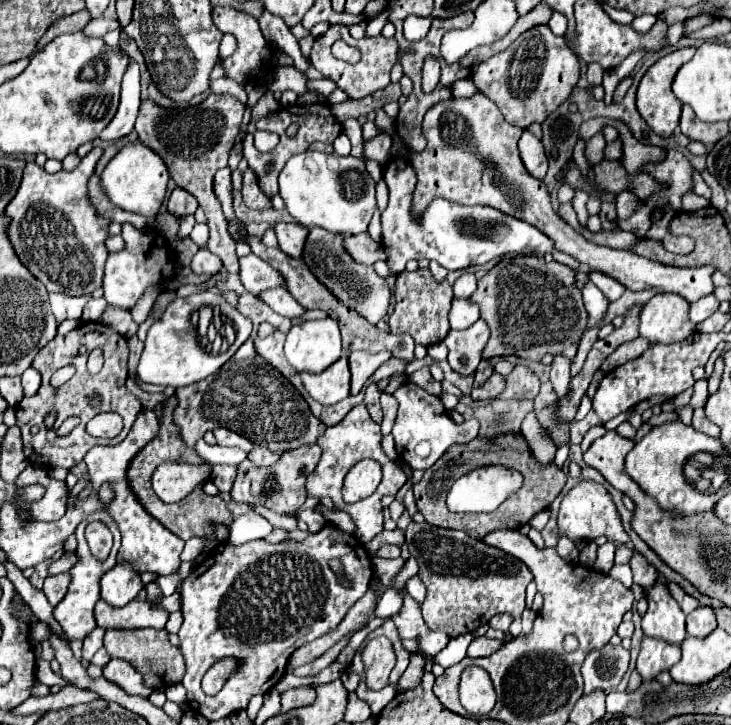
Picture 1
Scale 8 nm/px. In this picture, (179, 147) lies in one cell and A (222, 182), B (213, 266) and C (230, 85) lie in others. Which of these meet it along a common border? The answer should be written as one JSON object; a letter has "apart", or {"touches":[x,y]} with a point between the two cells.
{"A":{"touches":[215,193]},"B":{"touches":[214,254]},"C":{"touches":[232,95]}}

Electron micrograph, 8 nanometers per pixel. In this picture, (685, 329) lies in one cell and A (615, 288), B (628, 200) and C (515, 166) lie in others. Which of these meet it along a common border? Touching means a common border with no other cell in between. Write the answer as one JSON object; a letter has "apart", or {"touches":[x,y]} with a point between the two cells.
{"A":"apart","B":"apart","C":{"touches":[677,294]}}

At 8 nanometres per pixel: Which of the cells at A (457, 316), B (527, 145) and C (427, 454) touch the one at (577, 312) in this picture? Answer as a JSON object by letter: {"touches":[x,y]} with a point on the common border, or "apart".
{"A":{"touches":[476,305]},"B":"apart","C":"apart"}

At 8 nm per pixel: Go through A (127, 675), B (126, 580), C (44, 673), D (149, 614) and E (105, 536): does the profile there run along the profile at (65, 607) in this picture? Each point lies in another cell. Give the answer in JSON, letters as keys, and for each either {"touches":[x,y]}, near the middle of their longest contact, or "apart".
{"A":"apart","B":{"touches":[101,579]},"C":"apart","D":{"touches":[94,612]},"E":{"touches":[87,541]}}

